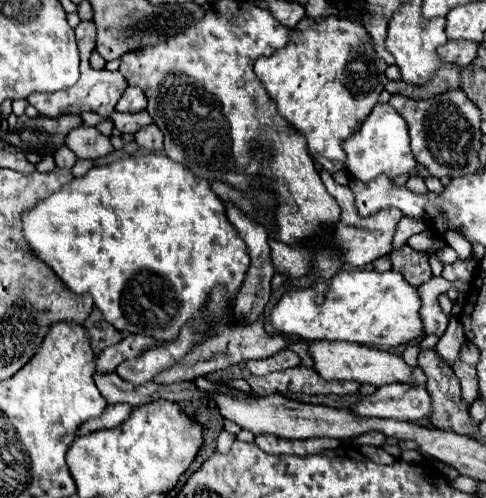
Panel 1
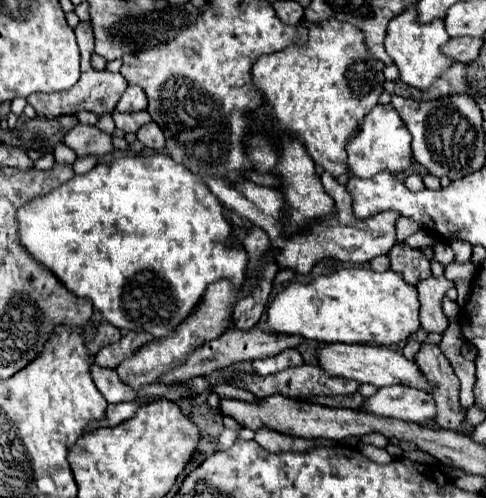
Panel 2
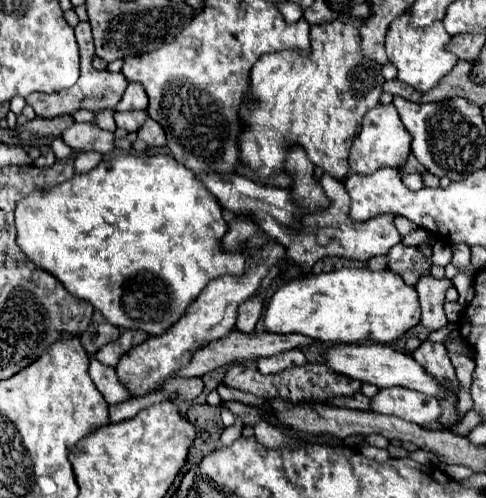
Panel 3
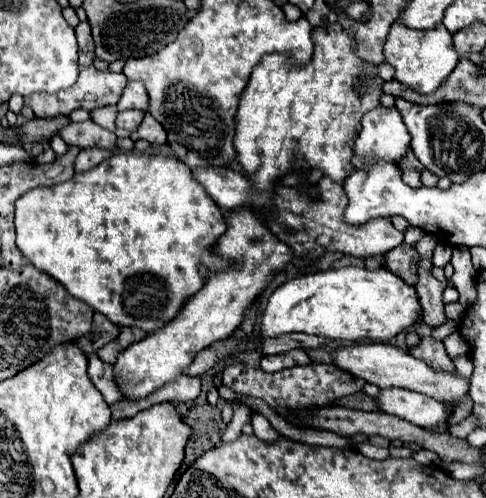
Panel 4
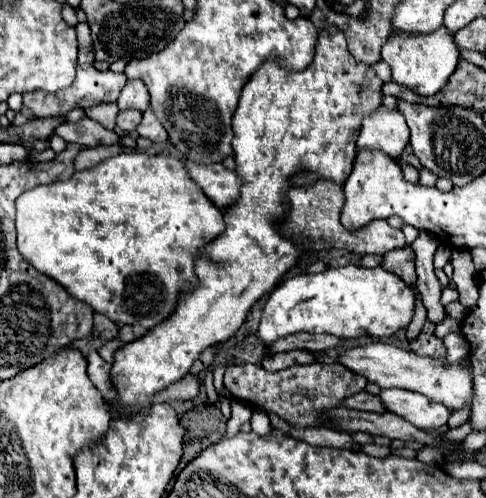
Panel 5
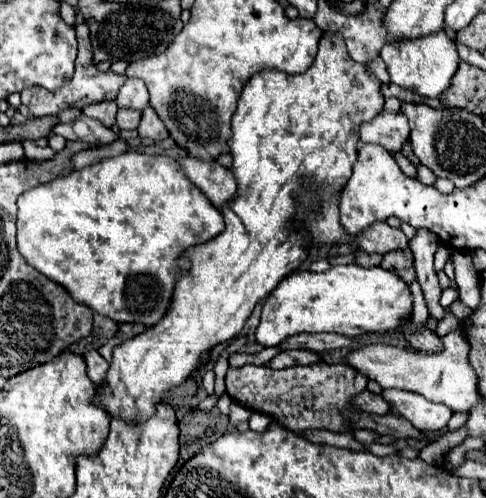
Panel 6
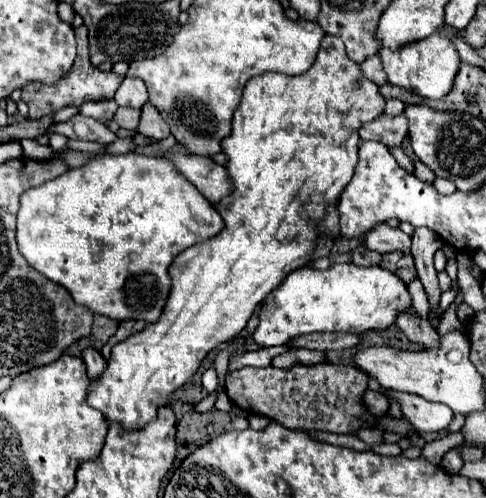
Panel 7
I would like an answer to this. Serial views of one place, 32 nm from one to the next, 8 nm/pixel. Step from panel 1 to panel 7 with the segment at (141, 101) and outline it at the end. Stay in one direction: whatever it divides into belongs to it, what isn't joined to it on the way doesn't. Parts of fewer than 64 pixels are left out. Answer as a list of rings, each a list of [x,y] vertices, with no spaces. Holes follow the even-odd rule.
[[[124,76],[114,100],[116,100],[118,106],[142,108],[142,104],[148,100],[148,92],[146,92],[144,80],[140,80],[136,76]]]

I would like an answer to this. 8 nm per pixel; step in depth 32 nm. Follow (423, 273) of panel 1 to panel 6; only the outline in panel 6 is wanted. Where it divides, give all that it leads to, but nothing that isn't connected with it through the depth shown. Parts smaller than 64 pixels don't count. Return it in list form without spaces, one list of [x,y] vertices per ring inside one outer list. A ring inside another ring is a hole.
[[[388,252],[384,254],[384,260],[382,264],[386,270],[394,272],[396,276],[400,276],[406,284],[414,282],[416,280],[416,270],[414,270],[414,258],[412,258],[412,252]]]

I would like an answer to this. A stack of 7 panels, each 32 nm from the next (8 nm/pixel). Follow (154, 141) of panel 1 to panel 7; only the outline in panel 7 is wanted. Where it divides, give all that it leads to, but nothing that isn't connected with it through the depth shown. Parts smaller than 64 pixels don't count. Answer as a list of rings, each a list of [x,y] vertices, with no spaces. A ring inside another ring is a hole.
[[[146,102],[142,106],[142,118],[140,118],[138,132],[144,136],[150,136],[150,138],[156,138],[156,140],[170,136],[170,128],[168,128],[166,120],[160,116],[160,112],[150,102]]]

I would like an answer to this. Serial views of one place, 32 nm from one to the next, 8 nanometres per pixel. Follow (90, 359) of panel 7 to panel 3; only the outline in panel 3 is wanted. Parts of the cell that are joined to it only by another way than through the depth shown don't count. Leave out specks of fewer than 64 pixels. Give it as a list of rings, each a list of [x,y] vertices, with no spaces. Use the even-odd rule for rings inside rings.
[[[96,356],[90,358],[90,378],[92,378],[94,386],[102,392],[102,396],[106,398],[108,404],[118,404],[118,402],[124,402],[130,398],[128,392],[120,386],[114,368],[98,362]]]

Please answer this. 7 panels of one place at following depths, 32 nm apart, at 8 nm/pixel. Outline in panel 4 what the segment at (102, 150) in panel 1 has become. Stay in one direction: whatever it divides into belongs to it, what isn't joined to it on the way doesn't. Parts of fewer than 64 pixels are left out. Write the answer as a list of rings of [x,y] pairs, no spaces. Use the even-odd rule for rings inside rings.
[[[92,120],[68,124],[60,132],[62,140],[66,144],[74,144],[78,148],[114,148],[116,146],[116,134],[98,126]]]

